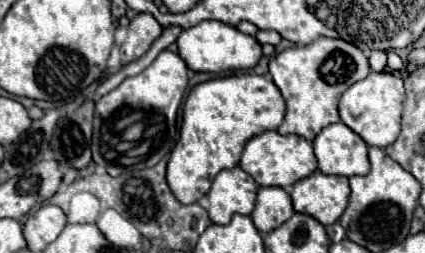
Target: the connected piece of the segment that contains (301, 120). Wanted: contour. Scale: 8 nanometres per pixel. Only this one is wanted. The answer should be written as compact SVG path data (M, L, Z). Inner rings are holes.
M318 38L308 46L292 46L270 60L274 84L286 100L286 118L278 128L280 134L296 134L312 140L322 128L340 120L338 100L342 92L370 74L368 58L360 48L336 38Z

